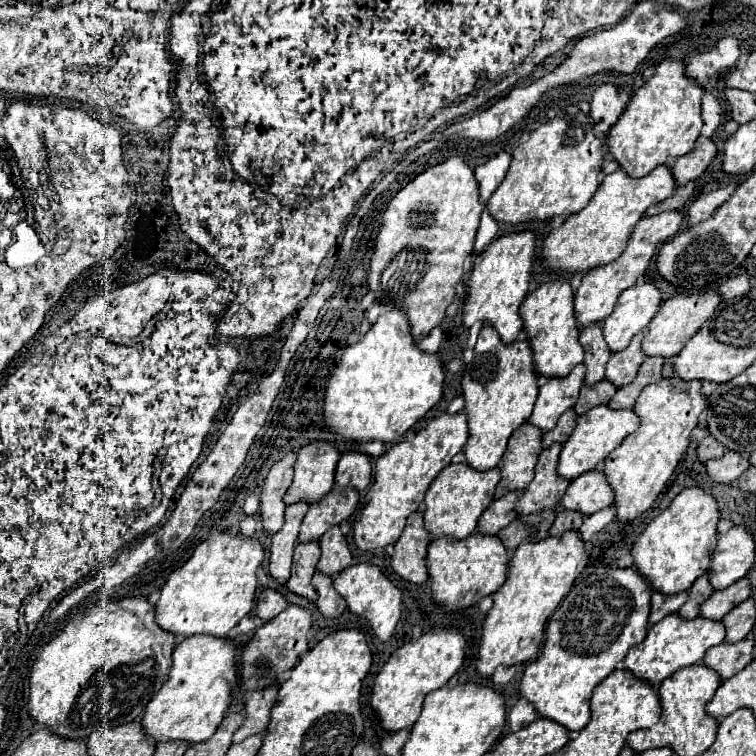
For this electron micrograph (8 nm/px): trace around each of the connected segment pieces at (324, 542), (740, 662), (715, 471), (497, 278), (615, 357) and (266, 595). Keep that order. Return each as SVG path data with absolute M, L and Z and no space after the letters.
M335 525L335 529L329 529L319 539L319 547L321 547L321 559L317 563L317 571L327 577L335 577L343 569L347 569L353 561L347 539L339 525Z
M749 639L737 643L721 643L705 653L703 665L713 669L721 679L729 679L749 665L751 651L753 651L753 641Z
M725 453L721 459L711 459L705 463L707 475L717 483L733 483L749 467L749 461L739 453Z
M521 231L521 233L509 233L503 235L499 239L495 239L483 253L475 255L473 261L473 271L469 275L467 281L467 301L463 305L463 327L473 327L477 321L481 321L483 325L491 325L497 333L499 339L509 345L517 339L523 321L519 319L519 305L525 299L525 293L529 289L529 279L531 279L531 269L537 261L537 251L535 251L535 235L531 231Z
M637 333L631 339L627 349L611 355L607 369L605 369L605 379L609 383L613 383L617 389L635 379L643 359L645 359L645 353L641 351L641 341L643 341L643 333Z
M267 589L259 595L257 599L257 607L255 607L255 615L261 617L263 621L271 621L273 617L277 617L283 609L287 607L287 601L283 595L279 595L273 589Z

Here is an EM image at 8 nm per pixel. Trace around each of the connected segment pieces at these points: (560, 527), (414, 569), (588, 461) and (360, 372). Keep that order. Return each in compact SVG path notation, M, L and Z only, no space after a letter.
M559 511L557 513L557 521L553 523L553 535L563 535L569 529L579 529L581 527L583 517L577 513L567 513L567 511Z
M415 511L407 517L407 525L395 543L395 553L391 557L393 571L415 585L423 585L429 579L425 569L425 555L431 537L423 533L423 513Z
M599 405L591 411L587 411L585 415L577 417L577 425L573 429L573 433L569 435L569 439L563 443L561 455L559 455L559 465L557 465L557 475L573 481L579 475L597 469L601 465L601 461L615 449L621 445L621 441L631 435L637 429L637 419L635 413L631 409L625 411L615 411L609 409L607 405Z
M391 309L389 313L381 315L357 343L345 349L337 369L331 373L323 397L323 427L341 435L343 441L397 441L441 399L443 377L439 357L421 353L409 335L405 313L401 309Z

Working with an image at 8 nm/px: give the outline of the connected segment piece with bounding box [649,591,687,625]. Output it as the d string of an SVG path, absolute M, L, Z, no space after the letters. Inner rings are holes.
M651 593L651 615L649 615L649 625L655 625L657 621L661 621L665 615L677 613L677 609L683 605L683 601L687 601L687 593L677 593L671 597L663 597L661 593Z

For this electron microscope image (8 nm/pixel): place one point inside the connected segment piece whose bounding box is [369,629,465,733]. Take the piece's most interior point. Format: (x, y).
(417, 668)

